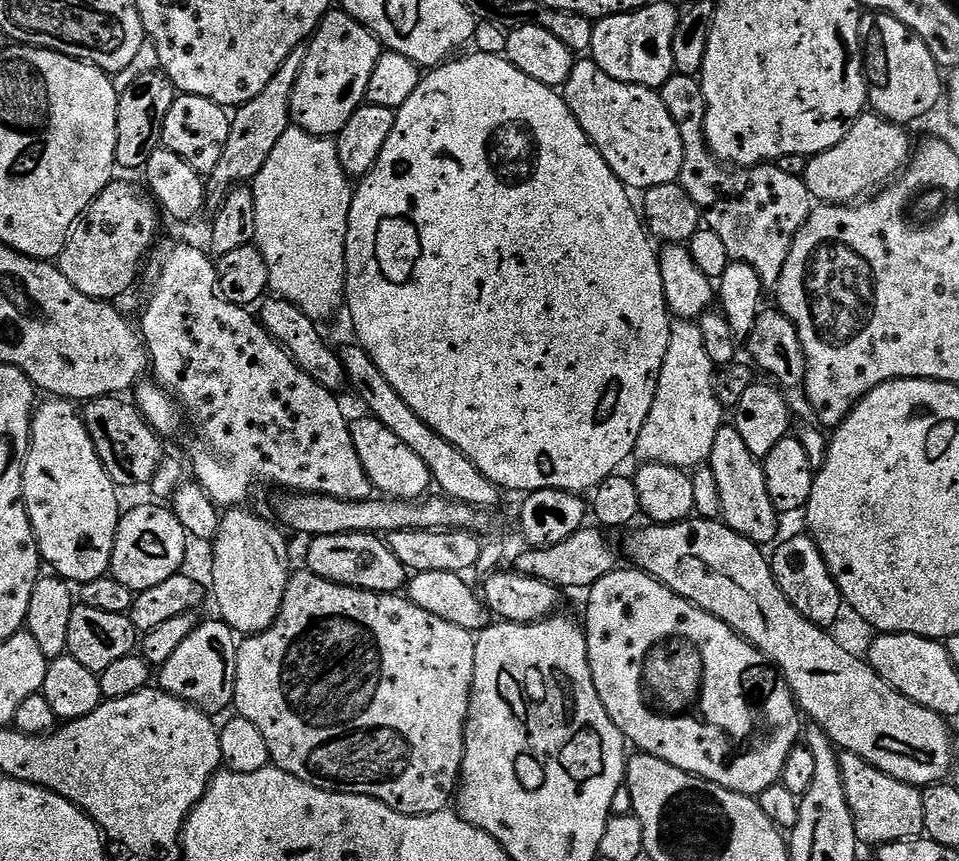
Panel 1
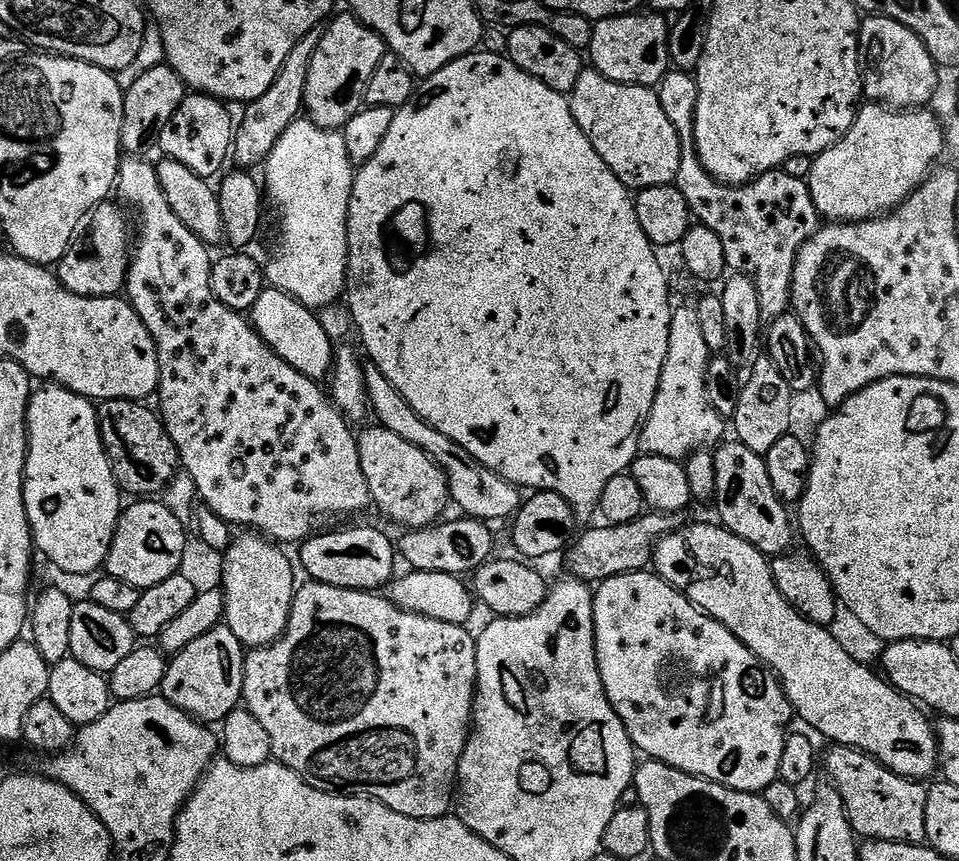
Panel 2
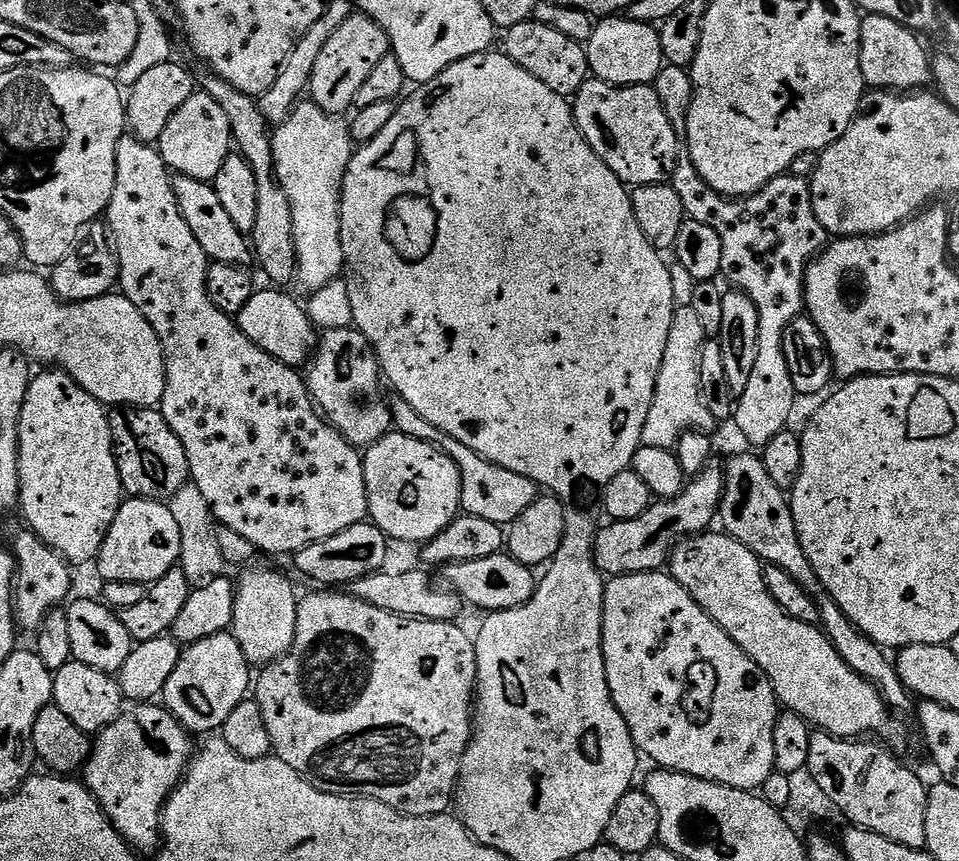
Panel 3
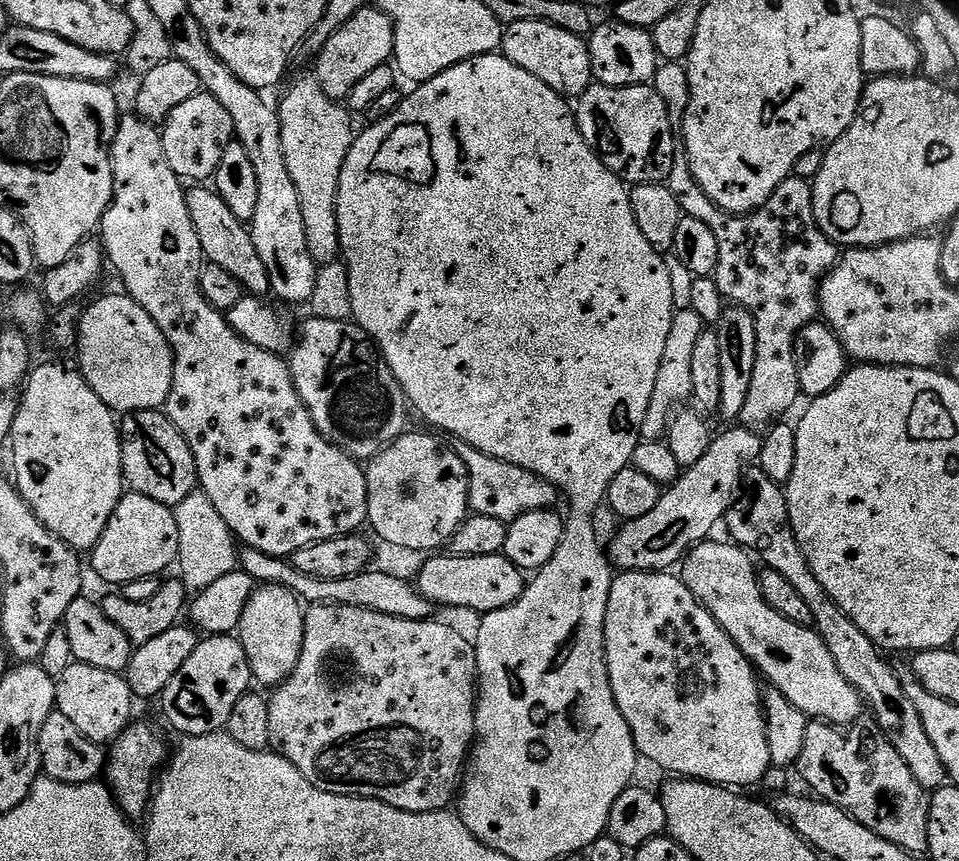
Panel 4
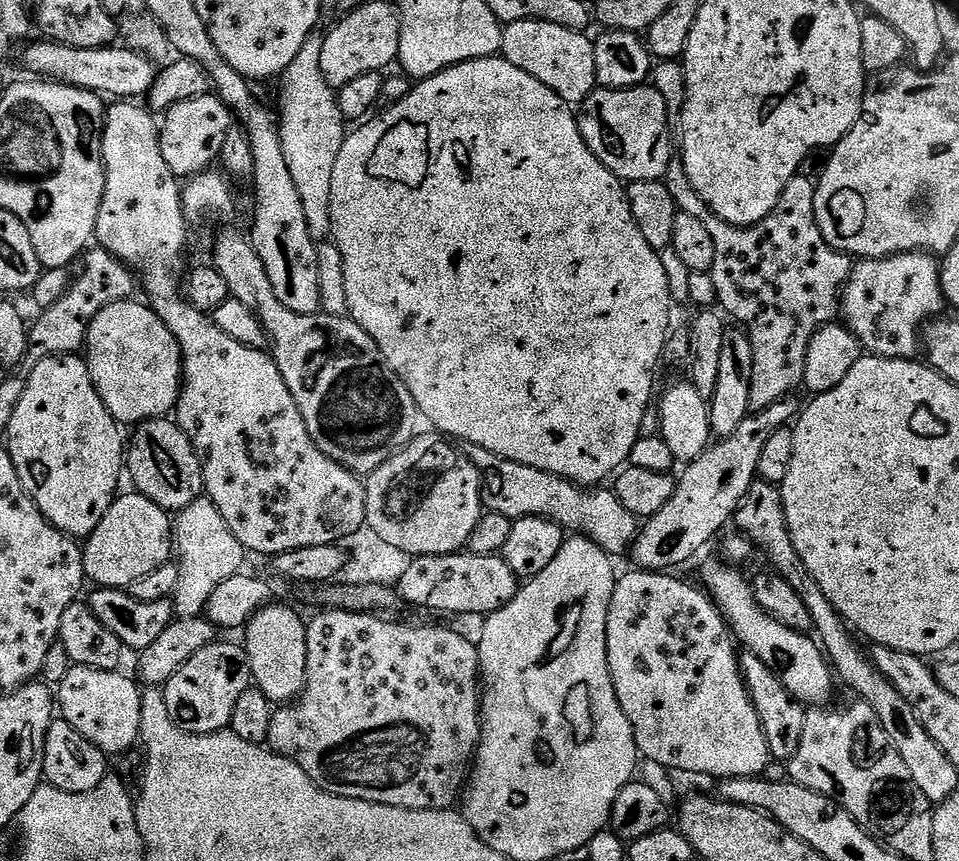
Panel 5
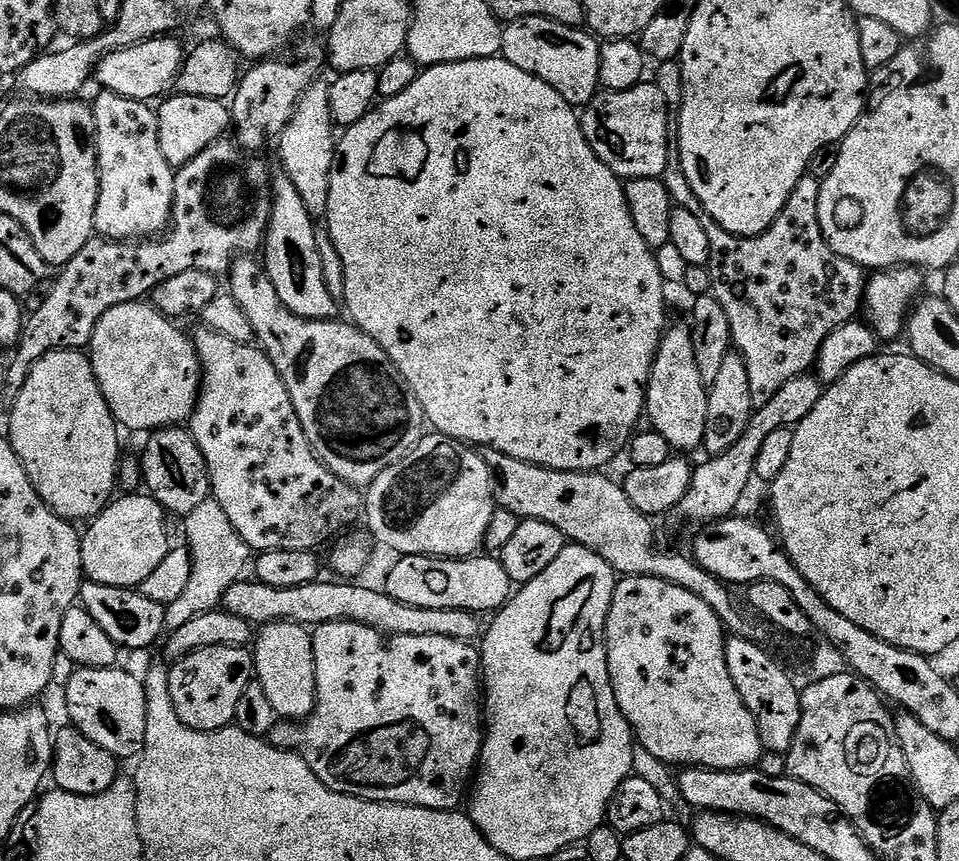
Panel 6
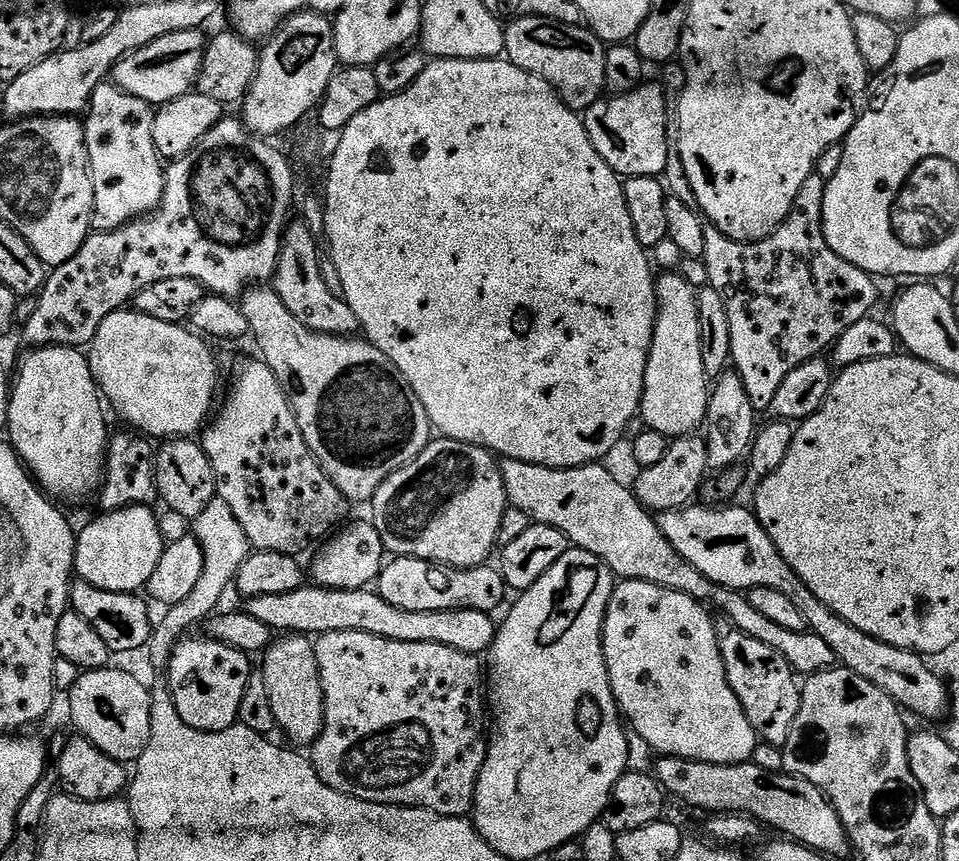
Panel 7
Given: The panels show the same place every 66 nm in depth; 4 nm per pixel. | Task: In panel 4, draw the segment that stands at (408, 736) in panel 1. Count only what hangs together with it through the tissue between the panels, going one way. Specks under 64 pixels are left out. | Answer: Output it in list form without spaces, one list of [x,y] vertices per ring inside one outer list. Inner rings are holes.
[[[317,604],[309,607],[304,614],[304,637],[302,638],[302,654],[298,658],[298,662],[294,666],[294,670],[280,684],[275,685],[271,689],[272,696],[267,697],[268,709],[270,710],[270,745],[279,756],[284,756],[294,766],[298,766],[298,770],[302,770],[302,774],[311,782],[318,790],[323,792],[333,792],[334,794],[342,794],[343,796],[365,796],[368,800],[381,800],[390,806],[394,806],[398,810],[406,810],[407,812],[443,812],[449,807],[448,804],[457,799],[458,789],[462,784],[462,777],[466,767],[466,761],[470,756],[470,749],[474,743],[476,734],[476,701],[478,699],[478,673],[476,671],[476,649],[473,641],[468,640],[460,632],[455,632],[448,624],[439,624],[436,618],[427,620],[407,620],[406,618],[394,618],[386,614],[378,614],[374,610],[355,608],[350,605],[340,604]]]

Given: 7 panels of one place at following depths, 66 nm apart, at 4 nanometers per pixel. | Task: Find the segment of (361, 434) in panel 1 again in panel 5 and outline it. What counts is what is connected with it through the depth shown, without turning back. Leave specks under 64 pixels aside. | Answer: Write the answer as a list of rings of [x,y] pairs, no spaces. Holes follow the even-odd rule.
[[[429,430],[425,436],[414,438],[378,470],[366,477],[366,524],[374,528],[378,538],[406,551],[413,558],[418,556],[449,556],[451,552],[467,549],[468,539],[480,522],[486,509],[484,487],[480,472],[455,443],[449,442],[441,433]]]

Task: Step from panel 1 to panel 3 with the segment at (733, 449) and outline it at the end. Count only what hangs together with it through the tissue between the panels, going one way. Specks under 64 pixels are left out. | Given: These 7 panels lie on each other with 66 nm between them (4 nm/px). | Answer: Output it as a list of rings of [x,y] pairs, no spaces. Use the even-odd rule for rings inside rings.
[[[751,451],[748,452],[740,452],[737,456],[730,457],[728,464],[726,460],[723,465],[724,493],[718,513],[719,523],[724,523],[723,531],[745,544],[765,565],[773,564],[786,570],[786,574],[790,574],[812,596],[816,601],[816,608],[820,611],[819,627],[834,646],[834,650],[842,654],[850,670],[866,678],[866,682],[870,682],[880,691],[881,698],[893,713],[901,714],[900,712],[908,712],[911,708],[913,711],[913,697],[906,685],[898,678],[896,665],[890,659],[889,653],[879,644],[868,639],[860,629],[855,628],[850,618],[846,618],[846,614],[838,606],[838,602],[834,602],[831,594],[824,589],[818,574],[814,574],[814,566],[810,566],[798,542],[798,530],[794,526],[792,505],[785,489],[779,488],[774,478],[766,474],[763,459]]]

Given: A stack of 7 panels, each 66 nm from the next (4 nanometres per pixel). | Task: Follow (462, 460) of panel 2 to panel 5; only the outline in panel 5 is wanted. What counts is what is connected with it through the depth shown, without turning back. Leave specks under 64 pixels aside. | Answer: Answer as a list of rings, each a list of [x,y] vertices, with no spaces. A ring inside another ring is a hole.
[[[464,444],[462,451],[470,458],[470,462],[474,462],[474,466],[480,472],[480,481],[484,487],[484,506],[487,511],[502,514],[513,522],[527,516],[541,516],[547,520],[553,520],[569,533],[586,536],[589,540],[593,540],[601,550],[613,558],[619,558],[623,552],[625,555],[636,541],[638,518],[630,514],[630,510],[626,510],[622,502],[618,502],[615,491],[608,489],[607,492],[607,487],[604,486],[589,490],[579,484],[572,484],[569,480],[563,480],[561,476],[550,474],[546,470],[534,470],[534,466],[522,466],[522,462],[510,462],[498,454],[490,454],[490,450],[482,450],[482,446]]]

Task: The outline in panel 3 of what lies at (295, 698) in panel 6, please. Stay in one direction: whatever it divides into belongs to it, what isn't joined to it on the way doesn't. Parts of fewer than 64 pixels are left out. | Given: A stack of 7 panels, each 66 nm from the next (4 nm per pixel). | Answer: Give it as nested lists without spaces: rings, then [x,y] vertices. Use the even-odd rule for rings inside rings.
[[[249,567],[245,571],[249,572],[236,584],[234,618],[230,631],[238,646],[242,646],[242,654],[248,659],[249,665],[267,666],[286,655],[294,642],[298,595],[295,586],[282,573],[272,568],[256,567]]]

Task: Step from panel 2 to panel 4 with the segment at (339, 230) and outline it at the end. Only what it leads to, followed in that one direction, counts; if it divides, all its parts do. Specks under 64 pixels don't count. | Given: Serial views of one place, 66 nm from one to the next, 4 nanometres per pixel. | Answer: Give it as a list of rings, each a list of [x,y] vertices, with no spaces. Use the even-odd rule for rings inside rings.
[[[312,74],[298,77],[289,86],[288,93],[278,103],[278,111],[282,154],[286,158],[286,170],[290,170],[294,186],[298,186],[308,249],[317,262],[335,261],[341,255],[336,213],[338,178],[354,139],[353,113],[341,101],[331,100]]]

